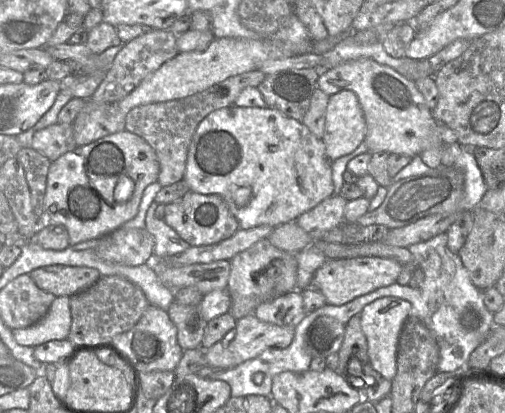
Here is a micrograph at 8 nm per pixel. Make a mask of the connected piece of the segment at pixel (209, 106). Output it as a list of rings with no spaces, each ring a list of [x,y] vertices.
[[[251,70],[230,77],[195,95],[138,106],[126,114],[125,130],[143,138],[158,157],[158,182],[162,187],[184,179],[188,150],[200,122],[211,112],[232,106],[242,90],[247,87],[257,88],[265,77],[266,75],[261,70]]]

